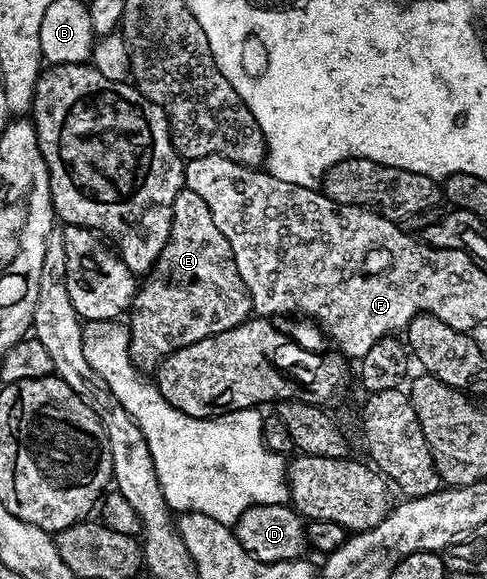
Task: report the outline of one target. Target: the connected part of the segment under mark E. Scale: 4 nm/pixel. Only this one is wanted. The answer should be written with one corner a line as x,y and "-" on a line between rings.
186,189
179,191
177,201
173,201
171,232
165,249
136,290
133,306
129,311
131,360
143,369
158,368
163,358
177,349
193,345
210,335
225,333
238,323
246,323
252,311
247,286
245,281
241,281
241,273
237,273
233,249
229,241
225,241
221,229
213,225
213,213
209,213
209,205
205,205
205,201
197,197
197,193

